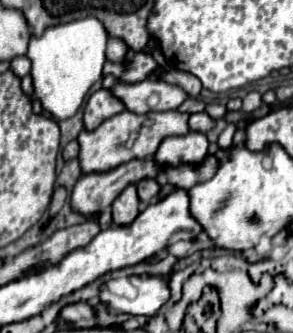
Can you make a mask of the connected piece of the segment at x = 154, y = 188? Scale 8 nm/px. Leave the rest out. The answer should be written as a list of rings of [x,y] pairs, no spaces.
[[[146,178],[144,182],[138,182],[138,196],[140,196],[140,200],[142,200],[144,204],[156,200],[158,194],[160,194],[160,184],[158,184],[156,180]]]

